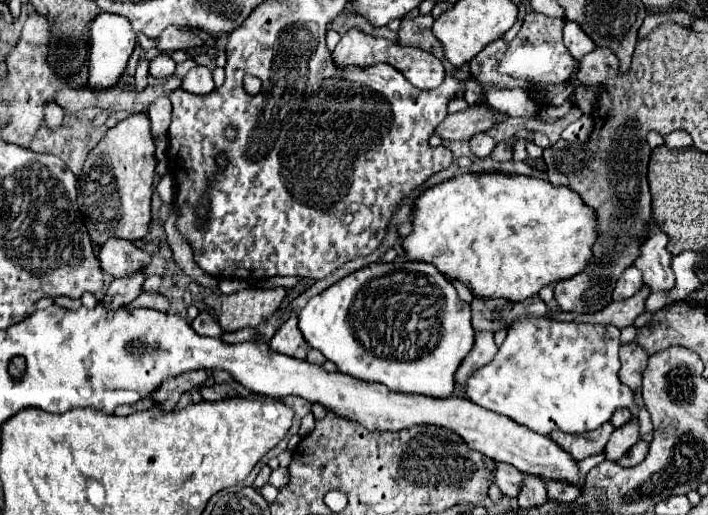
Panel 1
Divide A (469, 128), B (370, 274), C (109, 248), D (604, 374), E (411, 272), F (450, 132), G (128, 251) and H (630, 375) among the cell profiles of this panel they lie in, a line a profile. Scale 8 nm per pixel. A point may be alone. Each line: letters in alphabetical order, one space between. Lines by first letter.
A F
B E
C G
D
H

